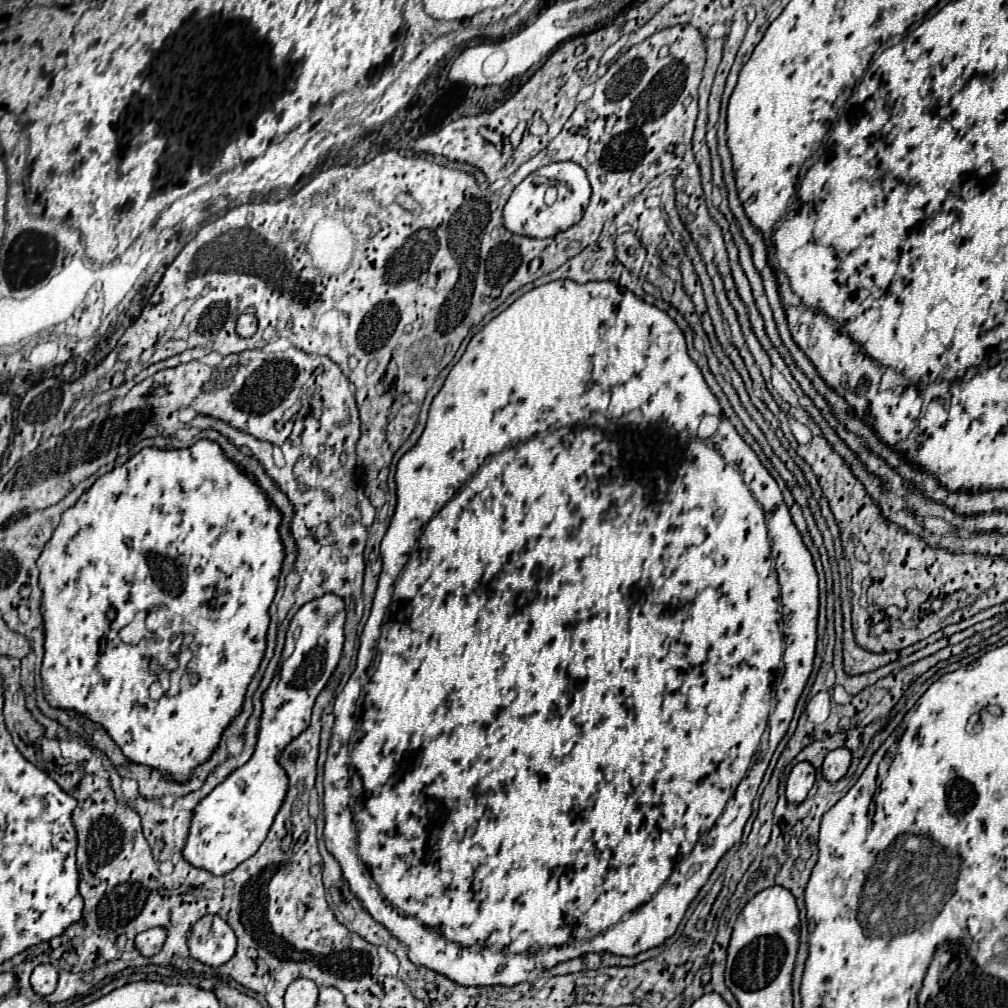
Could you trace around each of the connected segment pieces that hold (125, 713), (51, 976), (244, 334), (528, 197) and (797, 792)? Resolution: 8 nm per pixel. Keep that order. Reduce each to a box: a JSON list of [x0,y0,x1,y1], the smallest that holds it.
[[38,440,284,782],[30,964,58,996],[236,312,256,338],[504,162,592,238],[786,762,814,804]]

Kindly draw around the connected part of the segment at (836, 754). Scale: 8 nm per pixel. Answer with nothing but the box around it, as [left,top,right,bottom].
[822,748,852,782]

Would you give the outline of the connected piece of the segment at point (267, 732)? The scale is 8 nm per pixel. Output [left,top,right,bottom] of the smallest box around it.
[182,594,344,876]

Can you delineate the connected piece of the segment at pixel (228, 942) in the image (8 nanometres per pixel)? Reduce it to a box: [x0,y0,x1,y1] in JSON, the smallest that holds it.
[188,916,236,966]

